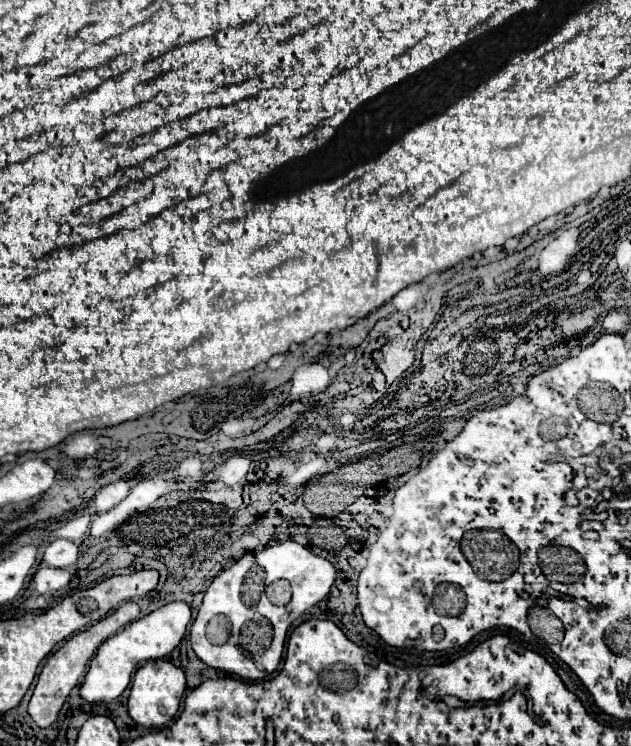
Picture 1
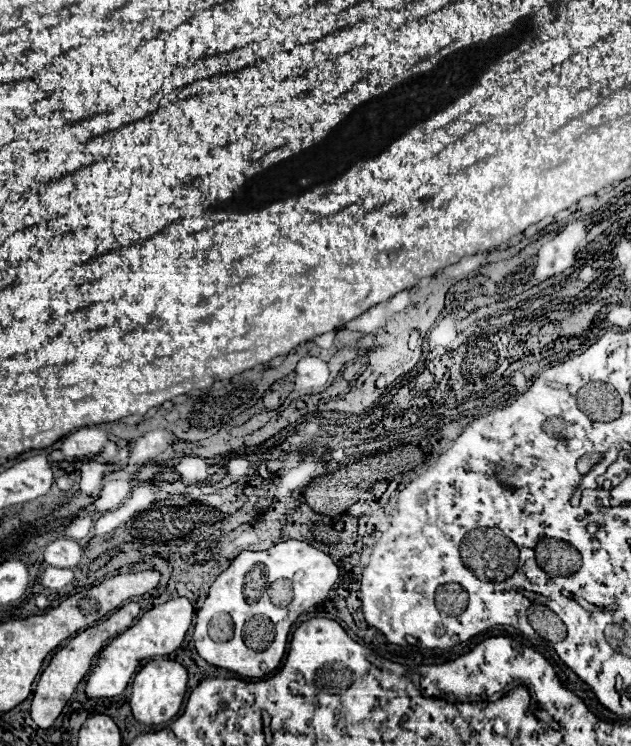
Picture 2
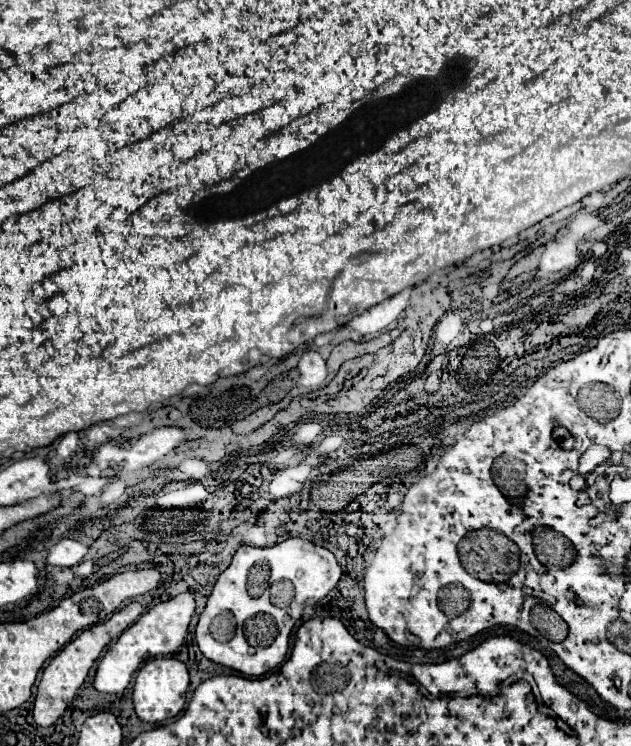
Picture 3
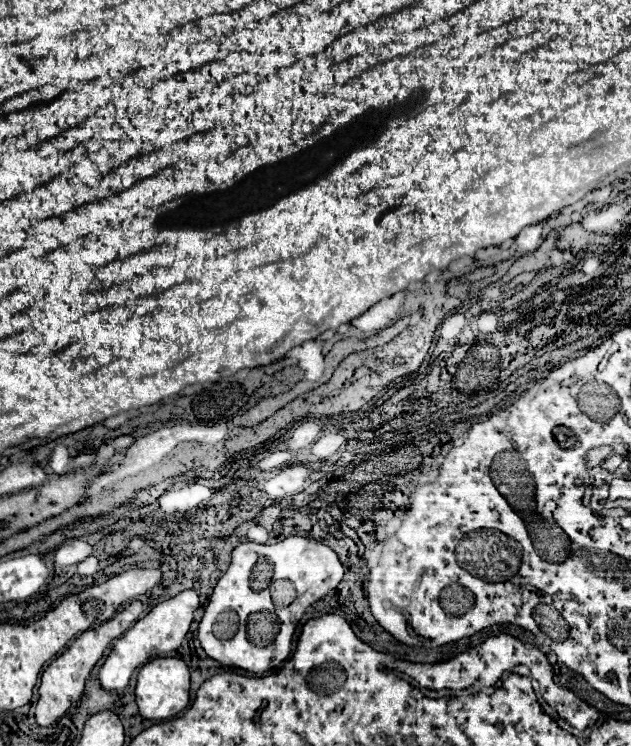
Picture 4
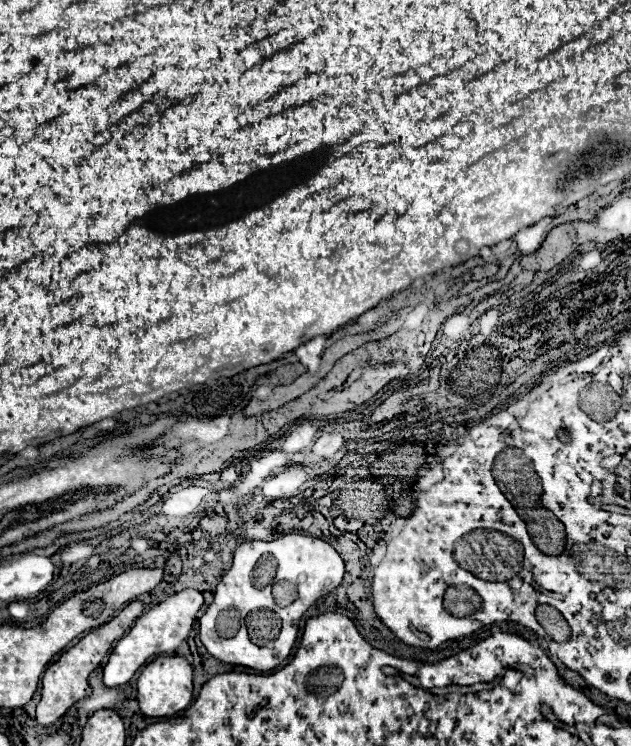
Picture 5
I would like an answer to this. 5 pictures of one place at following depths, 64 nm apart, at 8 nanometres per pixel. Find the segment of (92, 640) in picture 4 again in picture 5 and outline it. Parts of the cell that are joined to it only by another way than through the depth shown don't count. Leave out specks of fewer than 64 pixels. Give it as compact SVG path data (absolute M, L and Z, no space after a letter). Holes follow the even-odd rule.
M136 600L136 602L128 604L116 618L112 618L110 622L102 624L100 628L88 632L84 638L78 640L76 646L72 646L68 652L64 652L64 654L58 658L58 662L54 662L50 668L46 668L46 672L44 672L44 676L42 676L42 698L40 698L38 708L36 708L36 720L38 720L40 726L50 726L50 724L54 724L60 716L66 714L66 710L68 710L74 702L90 696L92 690L90 690L90 686L88 686L88 674L98 668L98 664L100 664L102 658L108 654L108 650L112 648L112 644L114 644L116 640L120 640L120 638L124 636L124 632L128 632L142 614L144 614L144 604L142 604L142 602Z

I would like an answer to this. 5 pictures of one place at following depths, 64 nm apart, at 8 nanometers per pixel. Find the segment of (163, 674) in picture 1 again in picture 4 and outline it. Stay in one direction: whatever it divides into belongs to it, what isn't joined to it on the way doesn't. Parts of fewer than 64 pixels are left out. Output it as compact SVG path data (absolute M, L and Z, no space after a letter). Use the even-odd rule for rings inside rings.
M156 658L148 664L144 664L138 672L136 680L136 704L140 710L140 716L146 720L164 720L180 710L184 710L190 702L190 672L188 666L178 658Z

